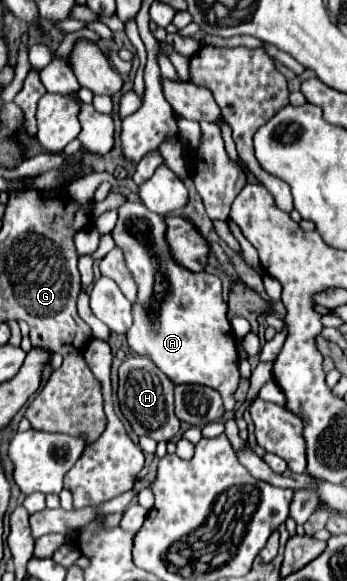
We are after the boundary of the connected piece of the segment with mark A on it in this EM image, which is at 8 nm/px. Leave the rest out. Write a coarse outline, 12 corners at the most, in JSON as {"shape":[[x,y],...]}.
{"shape":[[123,203],[137,279],[129,347],[235,409],[239,353],[221,279],[169,259],[165,221]]}

